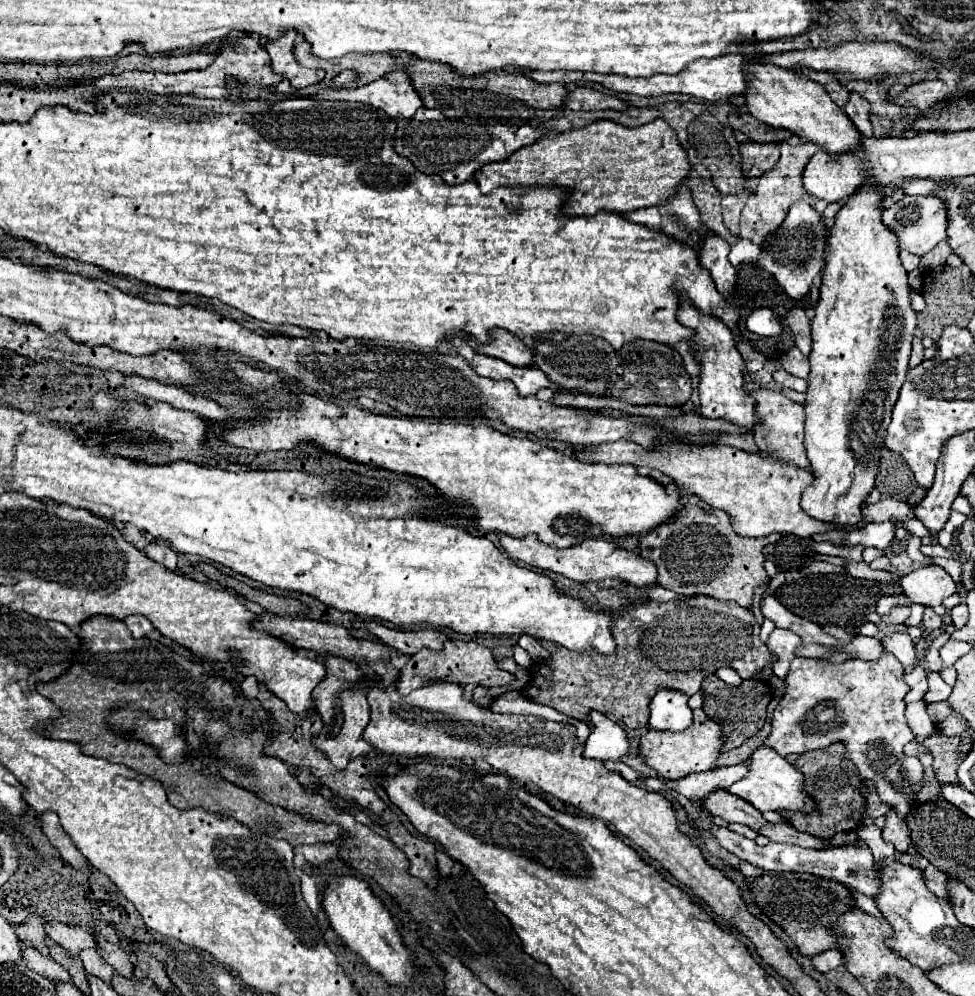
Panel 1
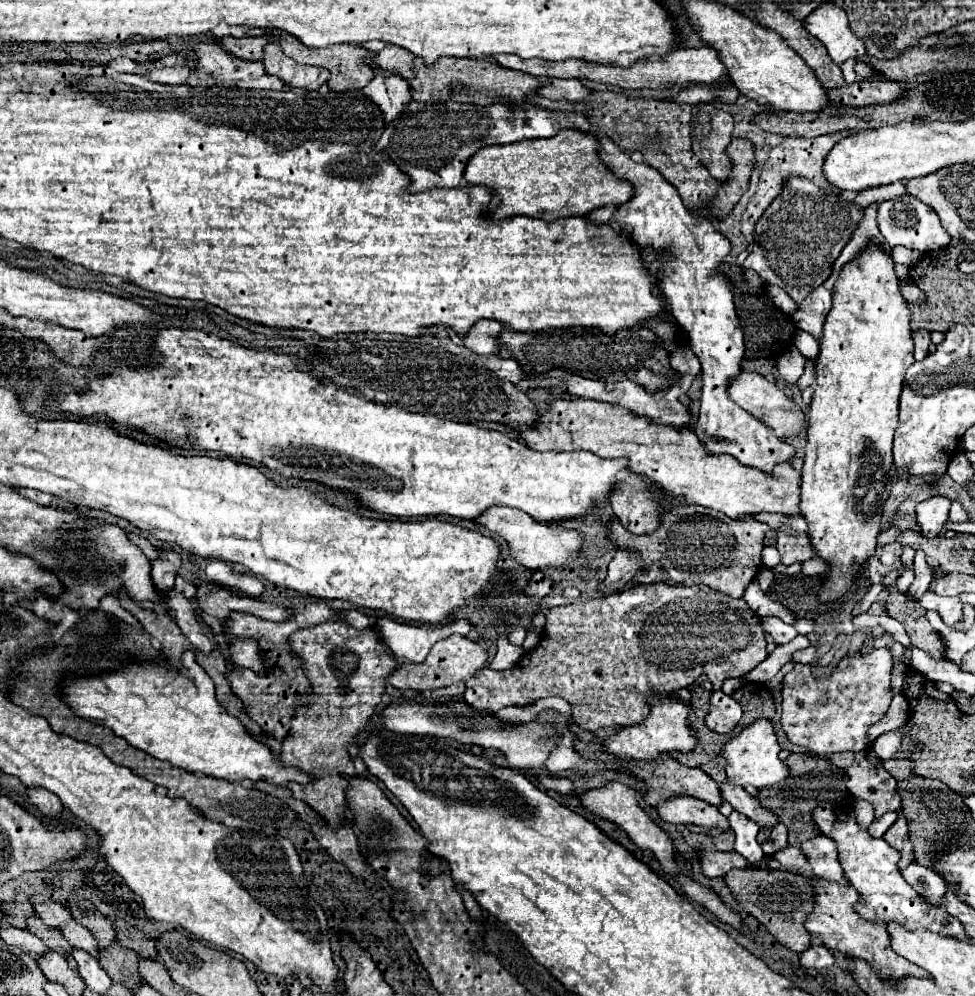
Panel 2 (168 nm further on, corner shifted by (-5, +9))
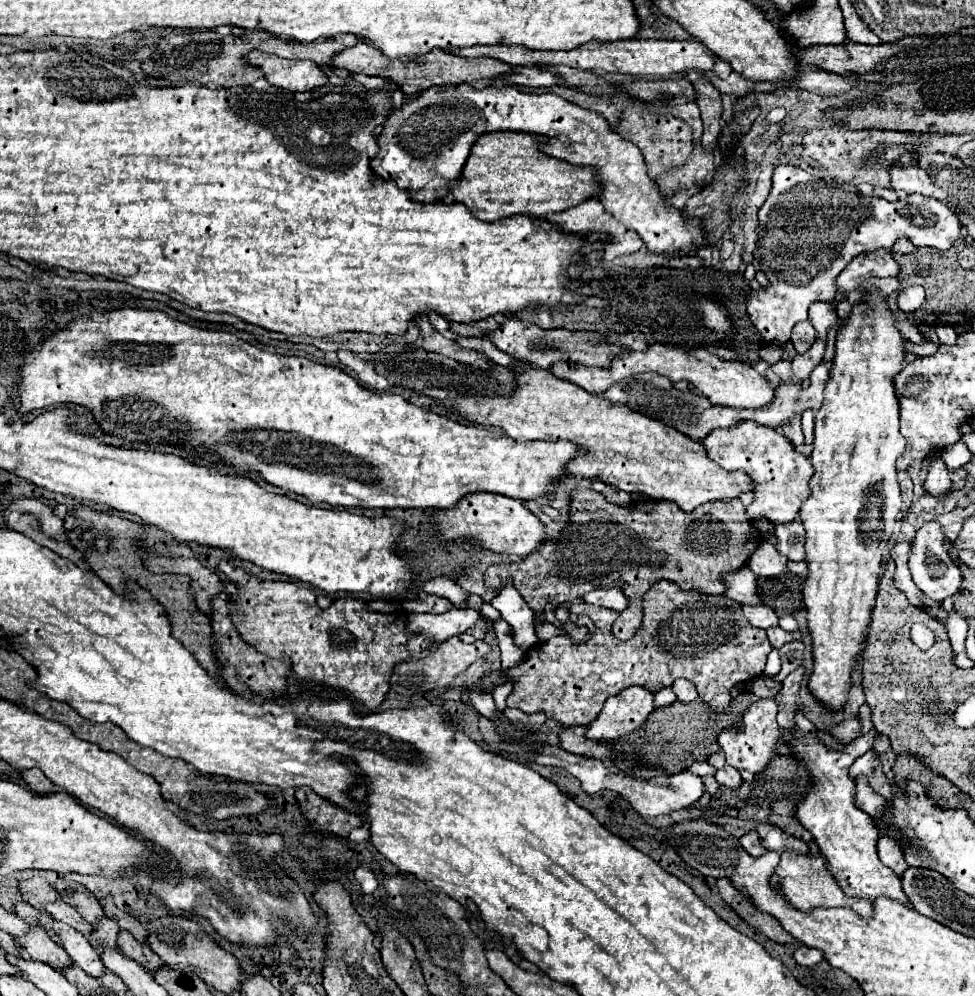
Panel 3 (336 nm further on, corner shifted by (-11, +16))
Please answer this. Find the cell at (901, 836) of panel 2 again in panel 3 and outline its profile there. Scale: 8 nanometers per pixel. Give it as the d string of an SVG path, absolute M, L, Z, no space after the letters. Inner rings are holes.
M881 836L877 842L877 854L879 860L889 866L897 876L901 876L909 866L903 860L903 850L899 848L899 842L893 836Z

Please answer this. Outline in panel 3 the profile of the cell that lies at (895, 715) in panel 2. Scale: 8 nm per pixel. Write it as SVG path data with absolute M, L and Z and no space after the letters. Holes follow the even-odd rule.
M797 710L791 740L785 744L789 746L795 760L799 760L799 764L809 772L809 776L813 778L813 786L797 804L795 816L801 822L801 826L813 834L813 840L817 842L821 854L827 860L827 870L839 882L841 890L847 896L857 896L867 900L887 896L899 900L901 904L907 904L907 896L905 892L901 892L903 890L901 880L887 866L883 866L877 856L875 844L879 838L879 830L875 828L875 822L871 820L871 816L867 816L863 810L855 808L853 804L855 782L849 776L849 768L859 756L871 750L873 738L875 732L869 732L867 736L855 738L843 750L829 750L817 738L815 726L805 718L801 710Z

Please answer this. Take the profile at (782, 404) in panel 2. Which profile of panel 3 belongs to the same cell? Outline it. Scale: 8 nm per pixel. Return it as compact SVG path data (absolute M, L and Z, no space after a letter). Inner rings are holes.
M649 344L647 350L643 352L633 352L633 350L623 350L619 356L613 358L609 368L589 368L583 364L567 364L567 362L559 362L551 366L551 372L557 378L565 378L577 386L581 386L583 390L591 392L591 394L601 394L605 390L609 390L615 382L633 376L633 374L643 374L643 372L655 372L661 376L667 376L671 382L679 382L685 380L689 384L693 384L697 390L701 390L711 402L715 404L723 404L723 406L737 406L737 408L761 408L763 404L767 404L773 396L773 388L767 384L767 380L763 380L763 376L759 372L755 372L755 368L751 368L745 362L735 362L735 360L721 360L717 354L707 352L705 348L693 348L693 350L681 350L681 348L671 348L665 344Z

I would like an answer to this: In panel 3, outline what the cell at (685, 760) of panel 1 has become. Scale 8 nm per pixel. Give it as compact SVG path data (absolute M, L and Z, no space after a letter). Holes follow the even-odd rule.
M629 686L617 696L611 696L599 716L587 726L589 740L615 740L641 728L647 716L655 710L653 694L643 688Z

